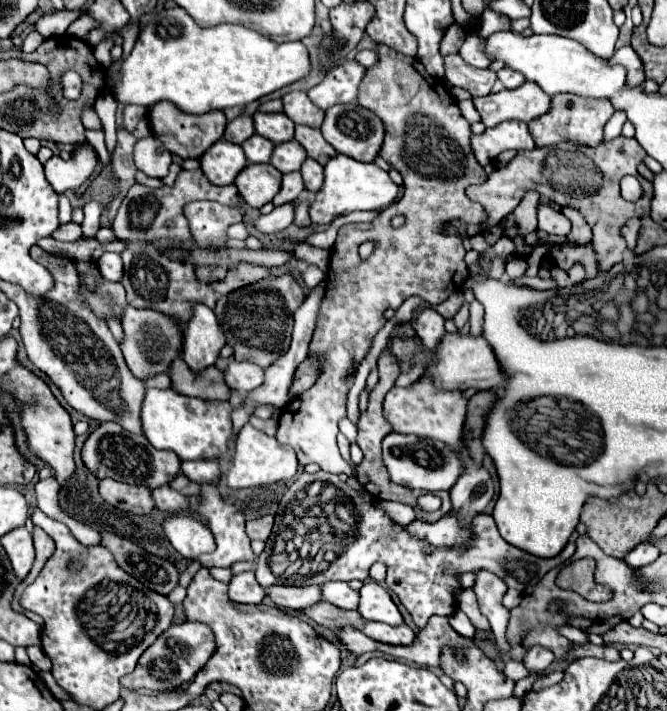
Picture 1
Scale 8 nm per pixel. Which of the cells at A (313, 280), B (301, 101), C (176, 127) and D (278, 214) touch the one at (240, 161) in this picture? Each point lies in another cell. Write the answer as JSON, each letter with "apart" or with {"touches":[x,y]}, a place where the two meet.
{"A":"apart","B":"apart","C":{"touches":[209,147]},"D":"apart"}

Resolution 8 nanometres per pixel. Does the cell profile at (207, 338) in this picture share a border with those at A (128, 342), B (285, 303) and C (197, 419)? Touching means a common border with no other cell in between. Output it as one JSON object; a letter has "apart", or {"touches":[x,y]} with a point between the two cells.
{"A":{"touches":[182,340]},"B":{"touches":[220,326]},"C":"apart"}

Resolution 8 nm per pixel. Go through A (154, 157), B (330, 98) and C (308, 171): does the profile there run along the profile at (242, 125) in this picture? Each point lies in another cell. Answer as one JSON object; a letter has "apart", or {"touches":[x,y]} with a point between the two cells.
{"A":"apart","B":"apart","C":"apart"}

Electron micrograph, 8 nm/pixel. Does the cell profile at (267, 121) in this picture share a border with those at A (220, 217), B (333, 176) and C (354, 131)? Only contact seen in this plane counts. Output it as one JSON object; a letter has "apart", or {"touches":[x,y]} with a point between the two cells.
{"A":"apart","B":"apart","C":"apart"}

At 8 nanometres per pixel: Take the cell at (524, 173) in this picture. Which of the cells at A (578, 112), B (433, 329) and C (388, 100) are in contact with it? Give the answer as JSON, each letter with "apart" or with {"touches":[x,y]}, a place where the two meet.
{"A":{"touches":[570,142]},"B":"apart","C":{"touches":[478,202]}}

